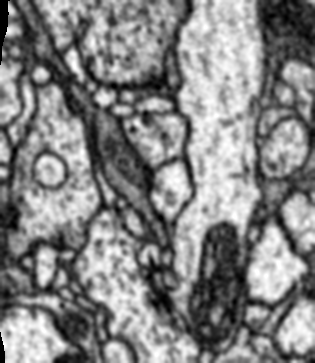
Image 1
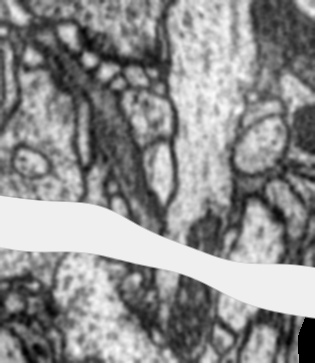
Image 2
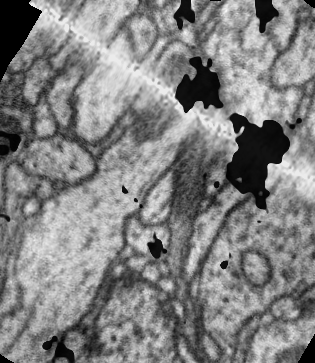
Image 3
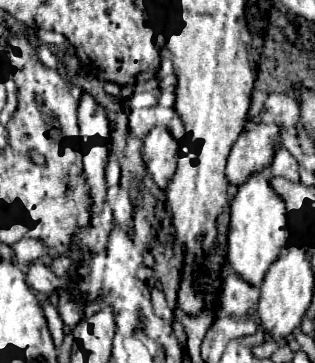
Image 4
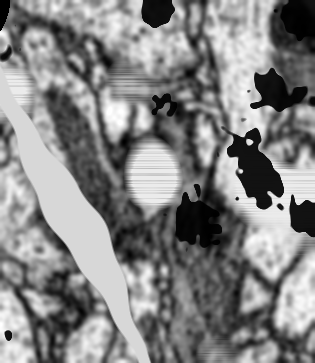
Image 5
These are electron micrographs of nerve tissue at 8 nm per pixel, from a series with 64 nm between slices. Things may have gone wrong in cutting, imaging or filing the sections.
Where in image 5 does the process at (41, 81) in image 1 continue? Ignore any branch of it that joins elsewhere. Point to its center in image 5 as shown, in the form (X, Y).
(75, 59)

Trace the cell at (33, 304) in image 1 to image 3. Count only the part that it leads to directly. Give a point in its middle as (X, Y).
(314, 118)

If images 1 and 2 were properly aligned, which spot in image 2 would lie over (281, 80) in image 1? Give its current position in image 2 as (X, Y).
(267, 79)

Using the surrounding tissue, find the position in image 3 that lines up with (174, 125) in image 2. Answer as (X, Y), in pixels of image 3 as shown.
(133, 224)

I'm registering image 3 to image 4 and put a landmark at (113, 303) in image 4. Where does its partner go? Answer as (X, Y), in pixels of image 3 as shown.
(255, 95)

